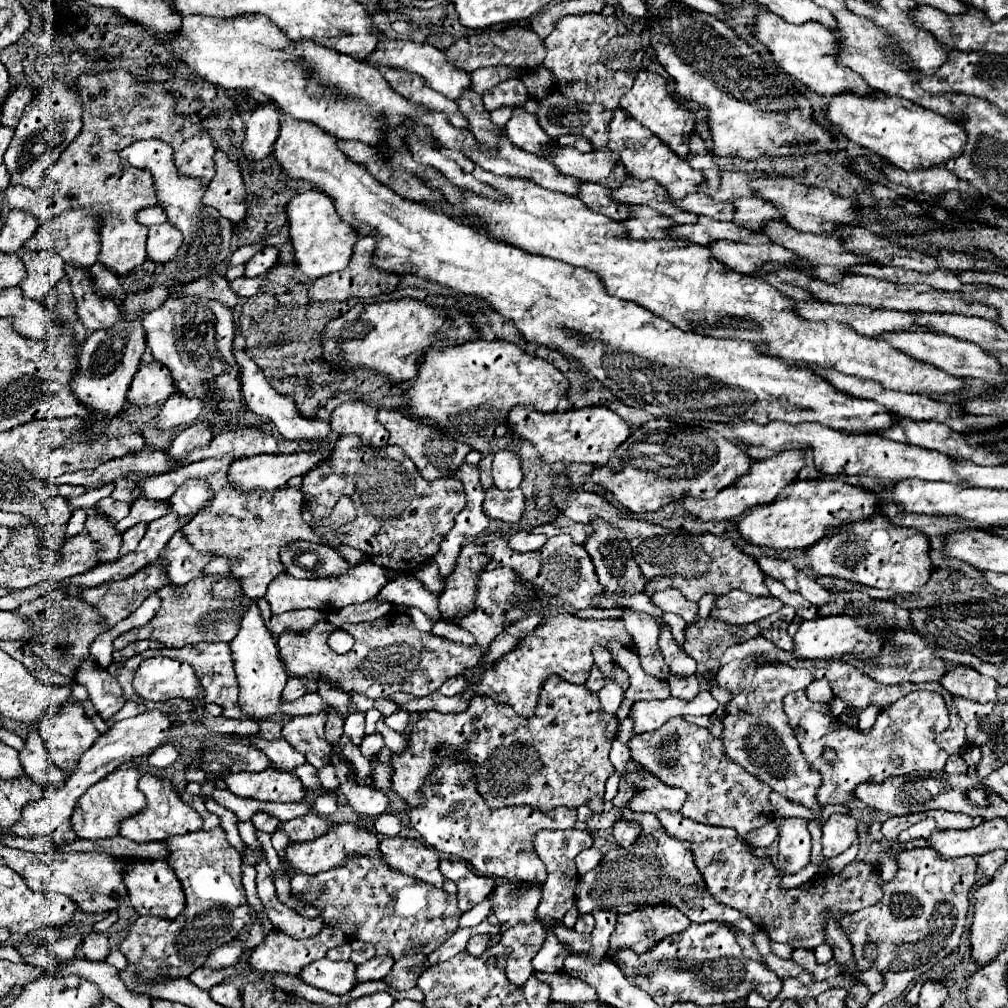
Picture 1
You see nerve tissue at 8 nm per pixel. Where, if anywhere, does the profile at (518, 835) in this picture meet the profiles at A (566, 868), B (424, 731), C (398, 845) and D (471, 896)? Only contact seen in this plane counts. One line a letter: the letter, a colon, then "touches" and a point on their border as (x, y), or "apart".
A: touches (537, 853)
B: touches (504, 806)
C: touches (428, 844)
D: touches (477, 872)

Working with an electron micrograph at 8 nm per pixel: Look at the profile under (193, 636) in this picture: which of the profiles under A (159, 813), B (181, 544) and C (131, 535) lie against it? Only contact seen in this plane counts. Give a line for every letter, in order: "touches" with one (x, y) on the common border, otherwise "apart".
A: apart
B: touches (188, 582)
C: apart

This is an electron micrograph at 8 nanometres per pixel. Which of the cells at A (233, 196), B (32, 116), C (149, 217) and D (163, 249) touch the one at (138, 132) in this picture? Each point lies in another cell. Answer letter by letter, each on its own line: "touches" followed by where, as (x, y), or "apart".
A: touches (214, 168)
B: touches (64, 148)
C: touches (138, 212)
D: touches (145, 243)

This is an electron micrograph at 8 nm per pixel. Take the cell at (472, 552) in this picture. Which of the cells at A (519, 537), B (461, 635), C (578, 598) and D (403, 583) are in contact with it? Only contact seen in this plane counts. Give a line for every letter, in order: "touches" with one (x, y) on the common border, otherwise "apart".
A: apart
B: touches (447, 619)
C: touches (483, 555)
D: touches (438, 607)

